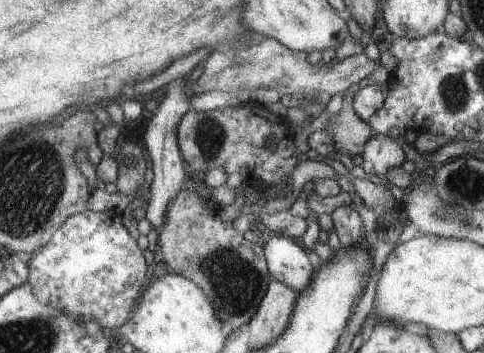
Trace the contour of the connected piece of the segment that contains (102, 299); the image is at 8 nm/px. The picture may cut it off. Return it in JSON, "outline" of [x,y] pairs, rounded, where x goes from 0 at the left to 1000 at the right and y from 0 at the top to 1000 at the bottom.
{"outline":[[[246,592],[202,603],[176,595],[159,603],[143,615],[112,657],[97,694],[54,725],[56,799],[85,861],[112,870],[167,921],[184,907],[196,907],[213,935],[246,932],[262,907],[269,907],[267,895],[287,844],[287,827],[304,805],[308,759],[300,748],[295,714],[287,708],[283,686],[271,674],[271,663],[250,629],[254,609],[256,601]]]}

